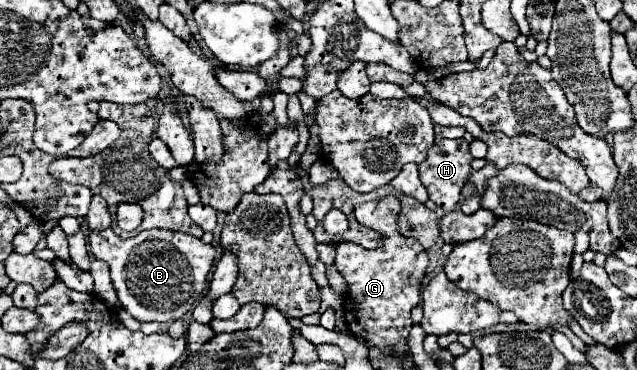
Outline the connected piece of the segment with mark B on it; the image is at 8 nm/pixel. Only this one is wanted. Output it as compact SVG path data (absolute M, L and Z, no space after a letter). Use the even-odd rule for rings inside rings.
M109 228L91 232L87 240L93 256L109 264L121 306L139 322L175 322L189 314L205 290L207 274L215 258L211 244L203 244L199 238L183 232L157 228L127 240L115 236Z

